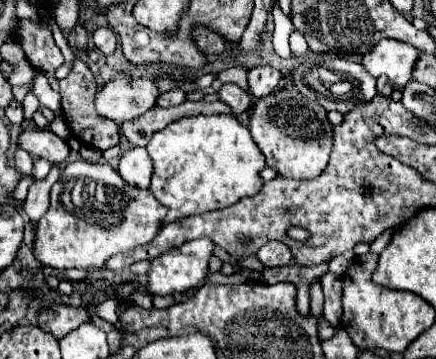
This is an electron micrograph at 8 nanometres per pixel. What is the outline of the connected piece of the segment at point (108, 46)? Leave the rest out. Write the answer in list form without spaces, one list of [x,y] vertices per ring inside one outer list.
[[[98,28],[92,36],[96,50],[100,50],[102,54],[112,54],[116,50],[116,36],[110,28]]]

